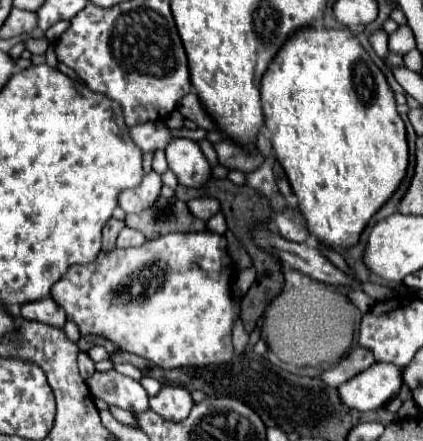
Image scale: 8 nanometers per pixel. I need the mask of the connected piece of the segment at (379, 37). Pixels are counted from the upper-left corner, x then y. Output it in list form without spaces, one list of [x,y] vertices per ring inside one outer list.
[[[376,31],[374,35],[370,36],[370,43],[379,57],[386,57],[388,52],[388,35],[385,31]]]

